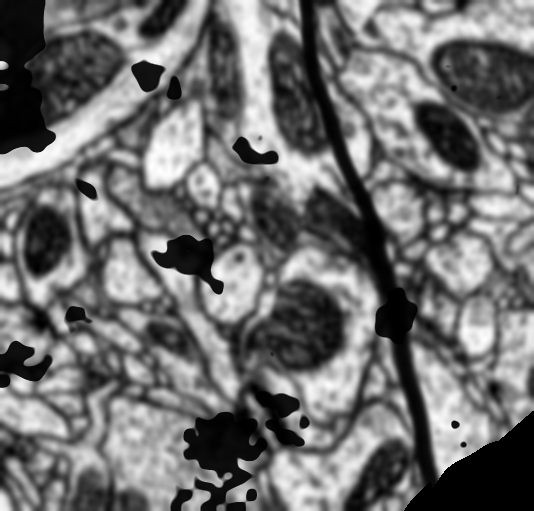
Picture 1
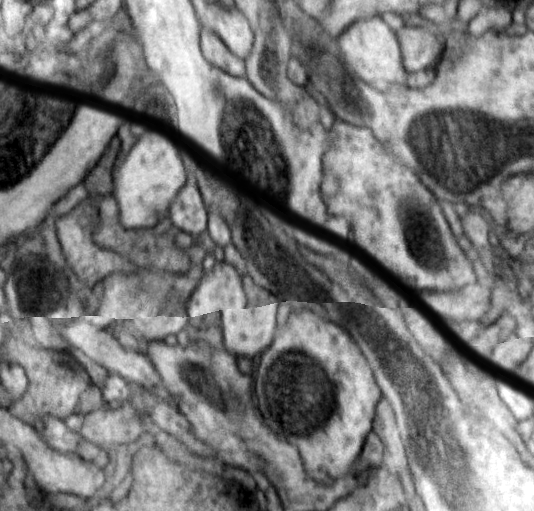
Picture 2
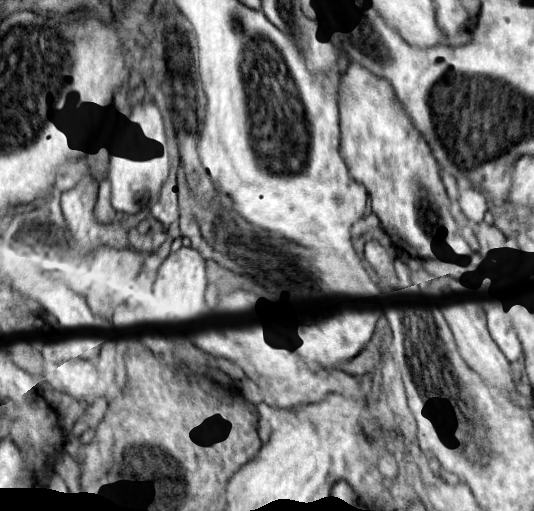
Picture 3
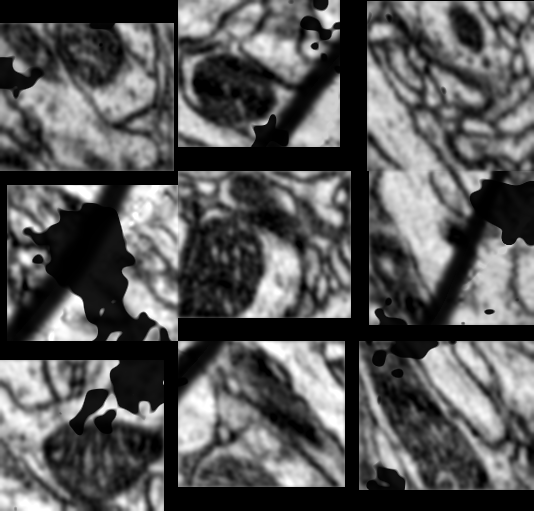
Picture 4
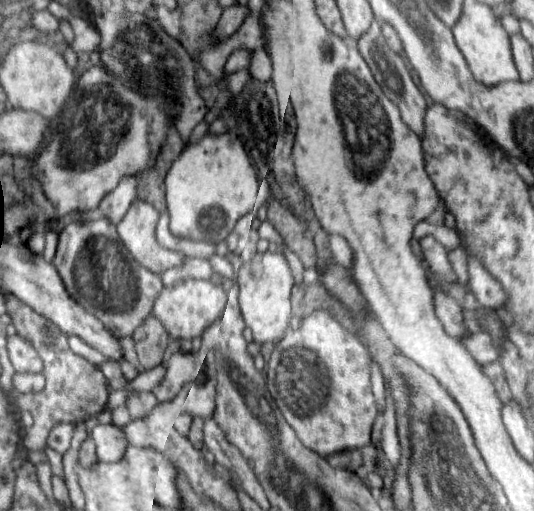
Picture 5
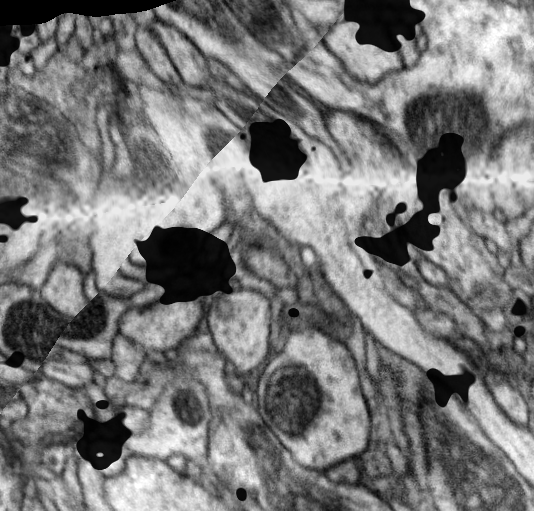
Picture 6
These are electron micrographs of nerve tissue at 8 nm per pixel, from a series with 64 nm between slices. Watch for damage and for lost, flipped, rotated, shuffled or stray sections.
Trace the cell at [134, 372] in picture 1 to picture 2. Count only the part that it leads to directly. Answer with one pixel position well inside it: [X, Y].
[170, 419]

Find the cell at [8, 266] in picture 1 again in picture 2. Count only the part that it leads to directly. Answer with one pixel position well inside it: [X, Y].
[47, 336]

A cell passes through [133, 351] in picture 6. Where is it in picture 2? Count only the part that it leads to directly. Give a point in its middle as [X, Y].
[129, 341]

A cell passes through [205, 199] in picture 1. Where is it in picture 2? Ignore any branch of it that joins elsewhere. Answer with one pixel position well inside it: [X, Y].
[188, 213]

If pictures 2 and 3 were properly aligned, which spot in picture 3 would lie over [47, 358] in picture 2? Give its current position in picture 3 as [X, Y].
[22, 321]

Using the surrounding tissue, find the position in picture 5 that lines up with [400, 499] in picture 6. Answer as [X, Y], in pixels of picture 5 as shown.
[390, 501]

